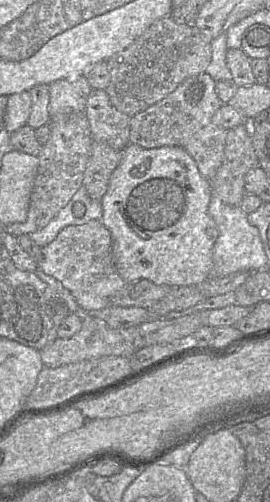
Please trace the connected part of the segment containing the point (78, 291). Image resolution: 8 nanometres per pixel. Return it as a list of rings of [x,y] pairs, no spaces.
[[[94,220],[82,225],[64,227],[51,243],[42,247],[42,254],[42,260],[38,263],[39,270],[58,280],[71,292],[81,313],[93,313],[108,307],[114,295],[127,284],[115,265],[111,233],[101,221]]]

